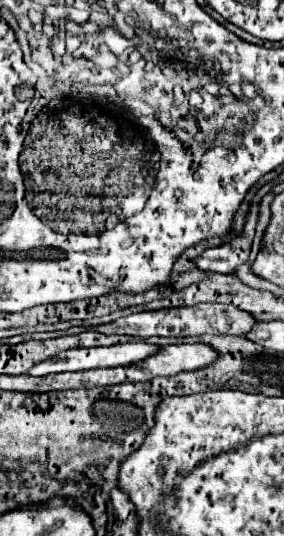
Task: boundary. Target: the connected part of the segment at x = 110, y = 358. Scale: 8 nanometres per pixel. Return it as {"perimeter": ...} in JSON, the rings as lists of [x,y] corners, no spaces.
{"perimeter":[[[132,341],[112,347],[90,347],[90,349],[68,349],[62,351],[38,365],[34,365],[28,375],[44,377],[52,373],[64,371],[84,371],[84,369],[98,369],[98,367],[120,367],[128,363],[136,363],[146,359],[158,351],[158,345],[148,345],[144,341]]]}

